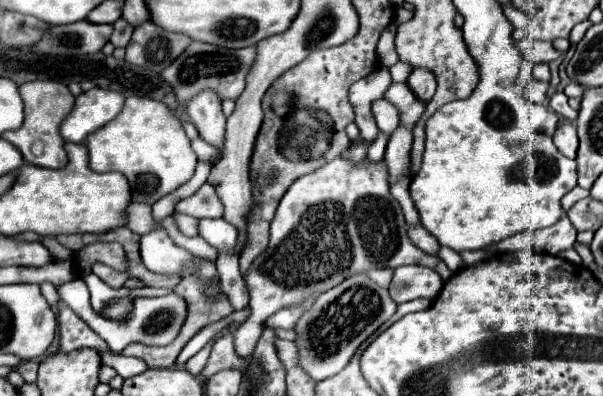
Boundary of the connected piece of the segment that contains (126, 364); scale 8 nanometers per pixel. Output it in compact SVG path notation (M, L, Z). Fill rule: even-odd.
M102 356L102 362L106 362L108 366L112 366L122 378L128 378L128 376L136 376L144 370L148 370L148 366L140 360L140 358L124 358L124 356Z

